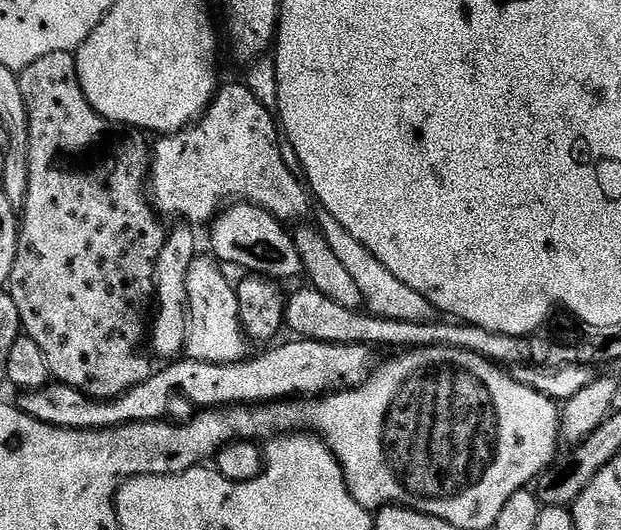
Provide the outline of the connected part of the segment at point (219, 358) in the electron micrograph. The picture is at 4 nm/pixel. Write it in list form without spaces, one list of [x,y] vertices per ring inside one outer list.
[[[197,256],[193,264],[189,264],[186,357],[192,362],[204,361],[209,364],[244,361],[248,357],[249,342],[243,337],[243,329],[239,323],[235,286],[227,283],[226,276],[218,270],[220,267],[210,257],[207,258]]]

